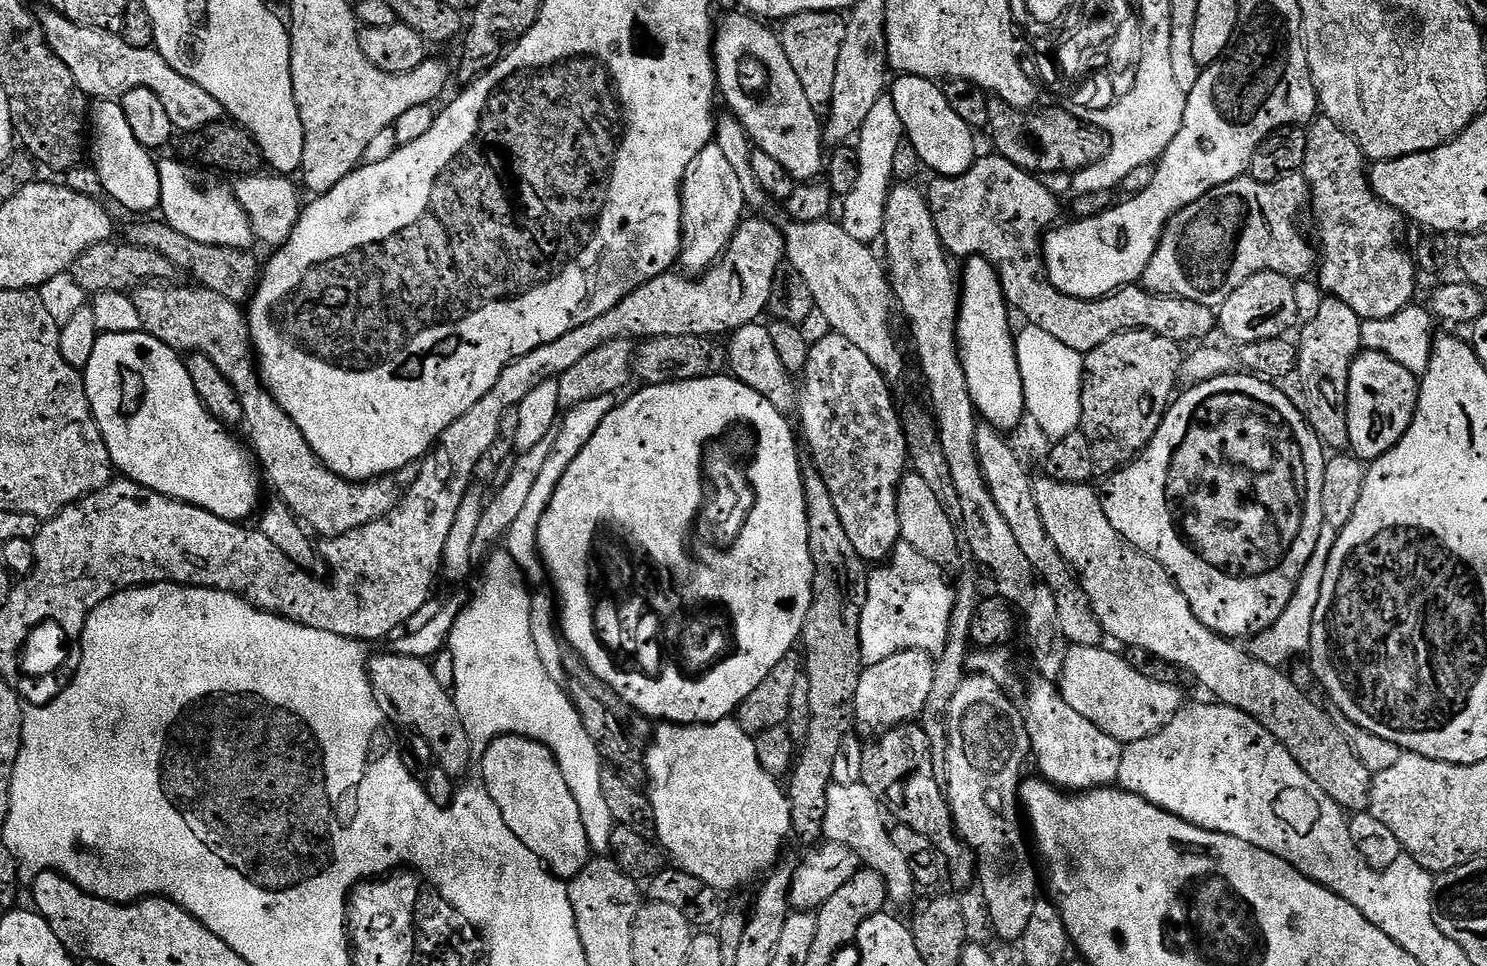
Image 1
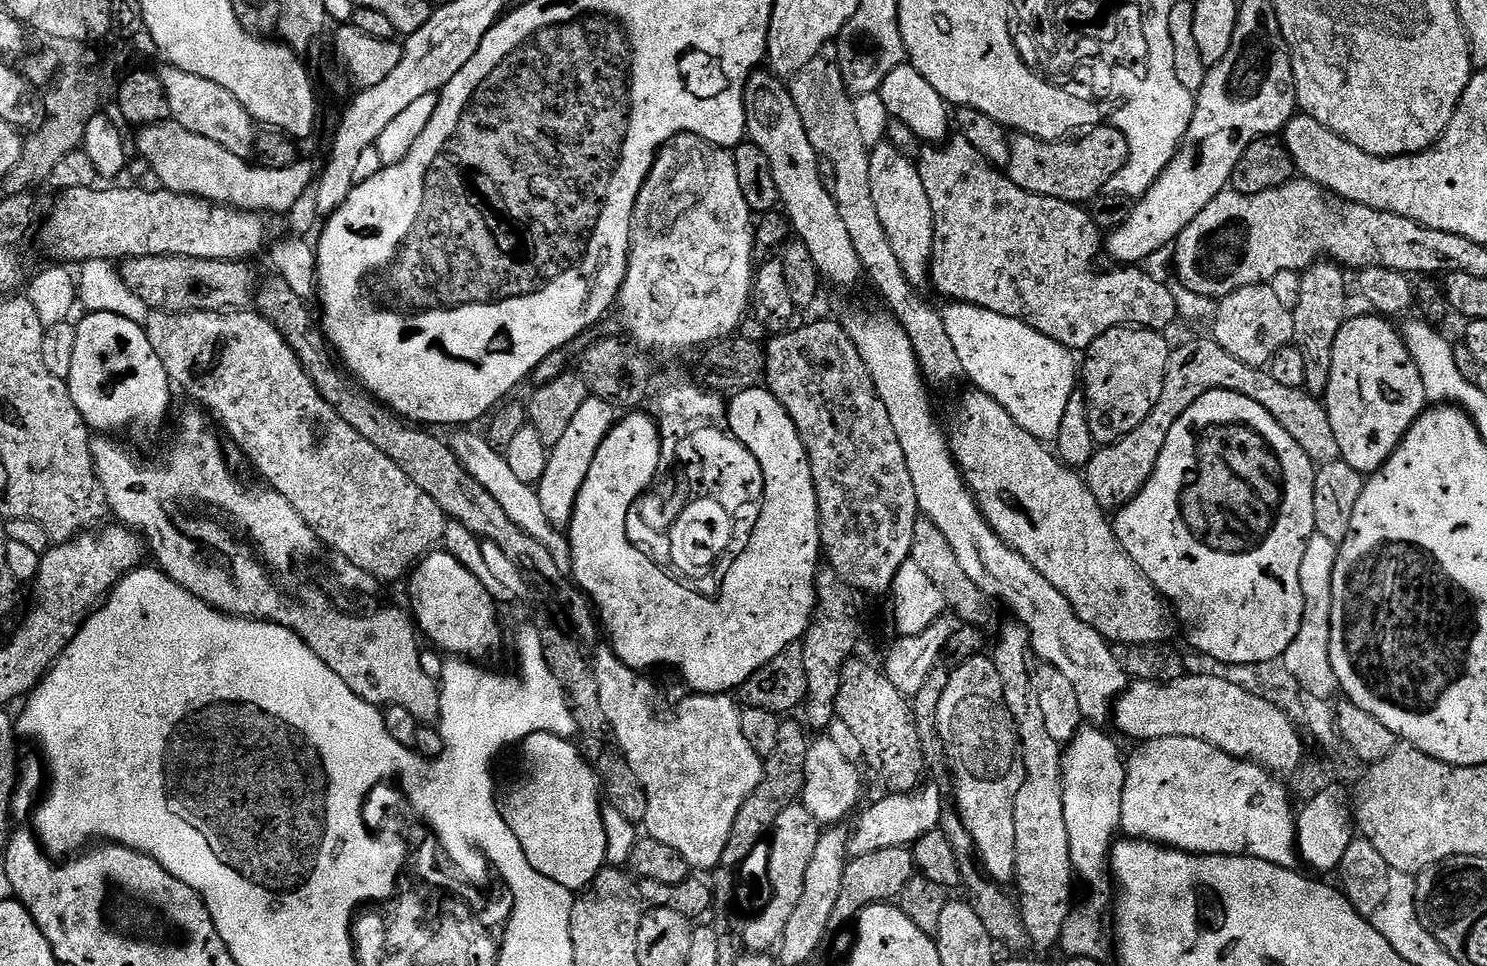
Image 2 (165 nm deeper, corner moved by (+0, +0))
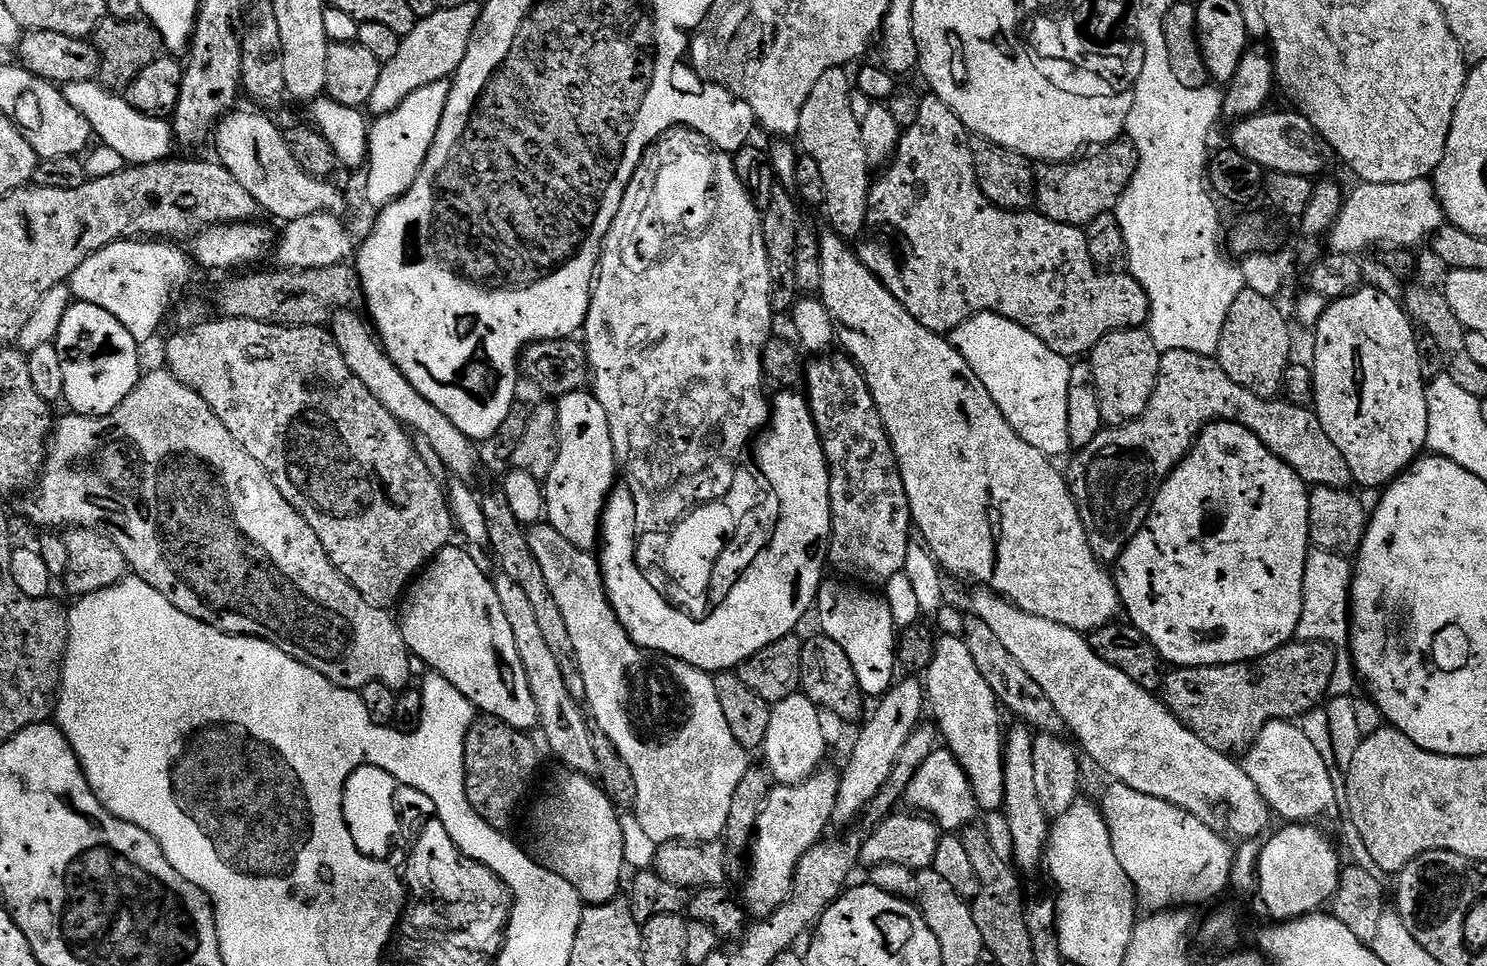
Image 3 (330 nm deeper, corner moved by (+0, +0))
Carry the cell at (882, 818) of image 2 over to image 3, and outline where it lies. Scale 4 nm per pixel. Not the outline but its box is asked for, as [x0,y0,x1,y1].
[904,750,978,834]

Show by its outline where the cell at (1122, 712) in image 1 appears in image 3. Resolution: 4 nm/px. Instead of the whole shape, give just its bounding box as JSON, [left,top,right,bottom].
[1242,720,1338,822]

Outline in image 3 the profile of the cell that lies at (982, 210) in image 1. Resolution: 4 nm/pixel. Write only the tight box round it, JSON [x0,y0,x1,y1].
[858,94,1150,358]

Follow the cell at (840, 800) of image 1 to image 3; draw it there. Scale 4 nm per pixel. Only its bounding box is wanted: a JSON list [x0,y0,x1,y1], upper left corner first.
[762,694,830,785]

